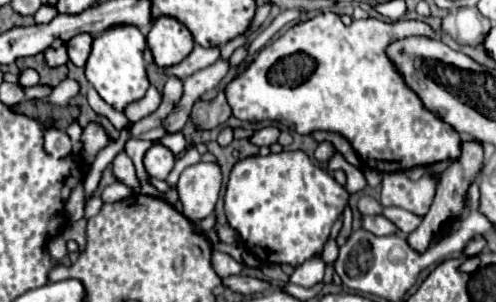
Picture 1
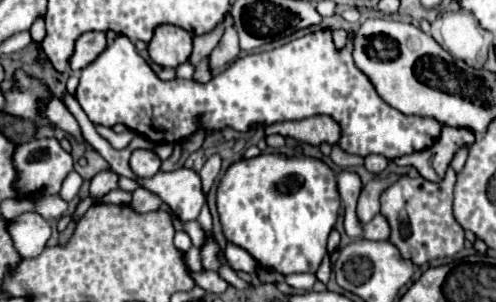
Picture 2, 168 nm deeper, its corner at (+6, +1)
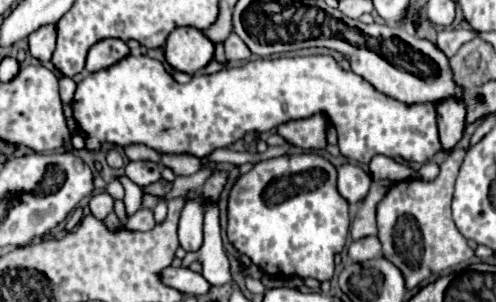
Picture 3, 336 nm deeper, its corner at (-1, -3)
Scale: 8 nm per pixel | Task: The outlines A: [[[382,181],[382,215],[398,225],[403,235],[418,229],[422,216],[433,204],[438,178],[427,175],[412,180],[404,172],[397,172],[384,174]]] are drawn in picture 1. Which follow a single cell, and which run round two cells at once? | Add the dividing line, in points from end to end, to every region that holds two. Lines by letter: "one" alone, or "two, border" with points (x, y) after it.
A: two, border (384, 206), (399, 206), (421, 216)

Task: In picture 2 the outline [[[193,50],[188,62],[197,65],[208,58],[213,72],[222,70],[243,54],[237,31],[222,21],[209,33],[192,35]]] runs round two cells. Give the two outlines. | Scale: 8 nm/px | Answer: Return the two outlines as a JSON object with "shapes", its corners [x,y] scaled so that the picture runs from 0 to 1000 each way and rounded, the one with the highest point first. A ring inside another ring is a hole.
{"shapes":[[[[448,70],[444,79],[438,79],[429,99],[423,99],[421,109],[387,116],[389,166],[379,205],[397,215],[397,209],[409,202],[411,192],[419,192],[421,182],[425,182],[425,169],[442,146],[456,83],[458,73]]],[[[458,79],[442,146],[419,189],[427,235],[448,232],[470,209],[486,179],[490,169],[484,156],[478,103],[466,79]]]]}

